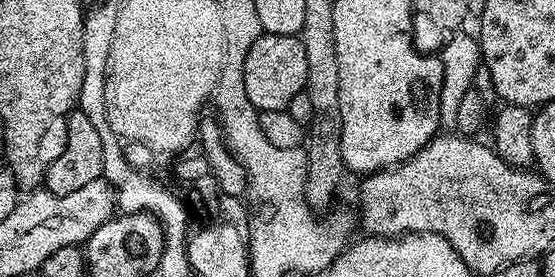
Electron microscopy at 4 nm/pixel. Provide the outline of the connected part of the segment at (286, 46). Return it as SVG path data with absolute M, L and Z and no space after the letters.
M263 33L257 38L255 45L251 45L251 49L247 49L247 61L243 61L243 85L247 89L247 97L251 101L251 105L257 108L258 112L286 110L291 97L295 97L295 93L305 90L306 81L307 53L298 36Z

